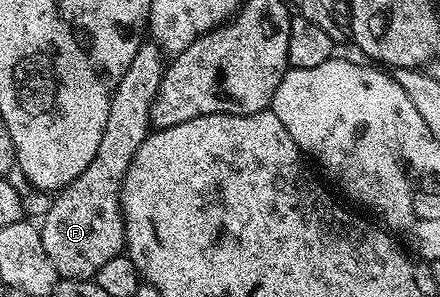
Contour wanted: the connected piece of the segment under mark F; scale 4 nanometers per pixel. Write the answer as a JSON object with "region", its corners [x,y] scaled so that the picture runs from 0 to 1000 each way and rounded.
{"region":[[[336,135],[305,175],[305,202],[295,202],[295,229],[286,229],[286,256],[264,286],[250,337],[250,377],[241,391],[241,431],[232,444],[232,471],[223,481],[223,512],[214,512],[214,539],[195,552],[195,579],[148,626],[125,657],[118,697],[100,721],[100,747],[89,751],[95,795],[95,835],[105,835],[105,862],[114,862],[114,889],[123,889],[136,936],[216,939],[223,902],[241,889],[241,875],[259,875],[282,838],[282,727],[273,717],[273,636],[282,616],[286,579],[305,539],[305,512],[336,468],[341,448],[341,364],[350,323],[364,293],[364,253],[377,222],[368,205],[368,172],[352,141]]]}

